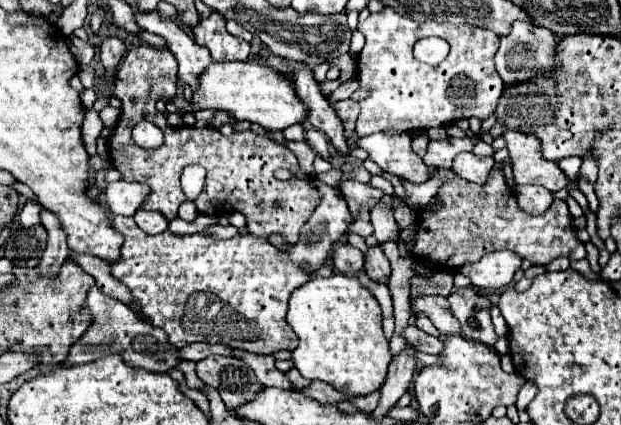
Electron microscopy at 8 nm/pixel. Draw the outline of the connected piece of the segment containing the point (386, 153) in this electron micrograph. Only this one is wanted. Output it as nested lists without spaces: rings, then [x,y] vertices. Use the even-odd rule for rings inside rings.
[[[373,133],[367,137],[357,137],[357,147],[369,153],[369,159],[375,161],[383,171],[389,171],[411,183],[427,181],[429,169],[421,157],[411,149],[409,133]]]

